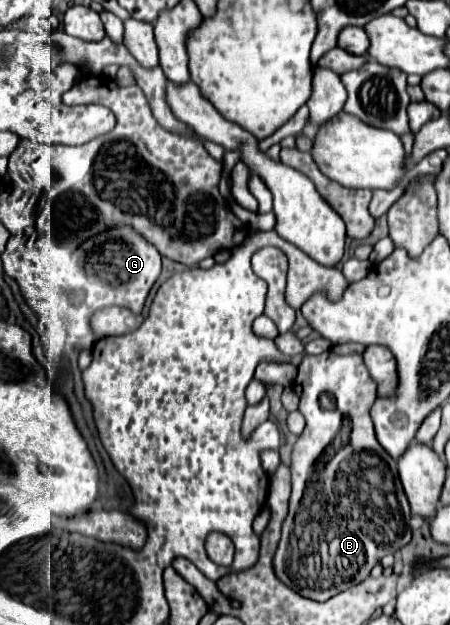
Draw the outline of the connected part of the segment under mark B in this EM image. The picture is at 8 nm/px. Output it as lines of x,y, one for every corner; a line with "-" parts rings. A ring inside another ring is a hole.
325,351
321,355
305,355
303,363
299,365
299,373
297,373
293,389
299,395
299,411
305,417
305,429
299,435
299,439
293,445
293,451
291,451
291,465
289,465
289,469
291,469
291,499
289,499
289,513
287,513
285,523
281,527
279,547
277,547
275,555
273,555
273,571
275,571
277,579
281,579
281,583
291,587
299,595
303,595
307,599
313,599
313,601
327,601
333,595
337,595
337,593
341,593
341,591
361,583
371,573
371,569
387,553
395,553
395,551
399,551
401,547
405,547
411,541
411,527
409,527
411,513
409,513
409,503
407,503
407,497
405,497
405,493
401,489
401,481
399,481
399,475
397,475
397,463
387,455
387,451
375,439
375,431
373,431
373,423
371,423
371,417
369,417
369,409
371,409
373,401
377,399
377,387
375,387
375,381
371,379
371,375
369,375
369,371
367,371
367,367
363,363
363,357
355,355
355,353
353,355
335,355
333,351

